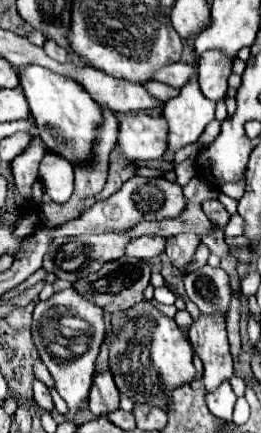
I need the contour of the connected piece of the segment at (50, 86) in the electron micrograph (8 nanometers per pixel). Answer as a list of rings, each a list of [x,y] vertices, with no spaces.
[[[25,64],[17,68],[17,74],[45,146],[71,162],[87,160],[91,154],[93,130],[101,122],[101,110],[89,92],[85,92],[75,80],[49,72],[49,68],[39,68],[37,64]]]

